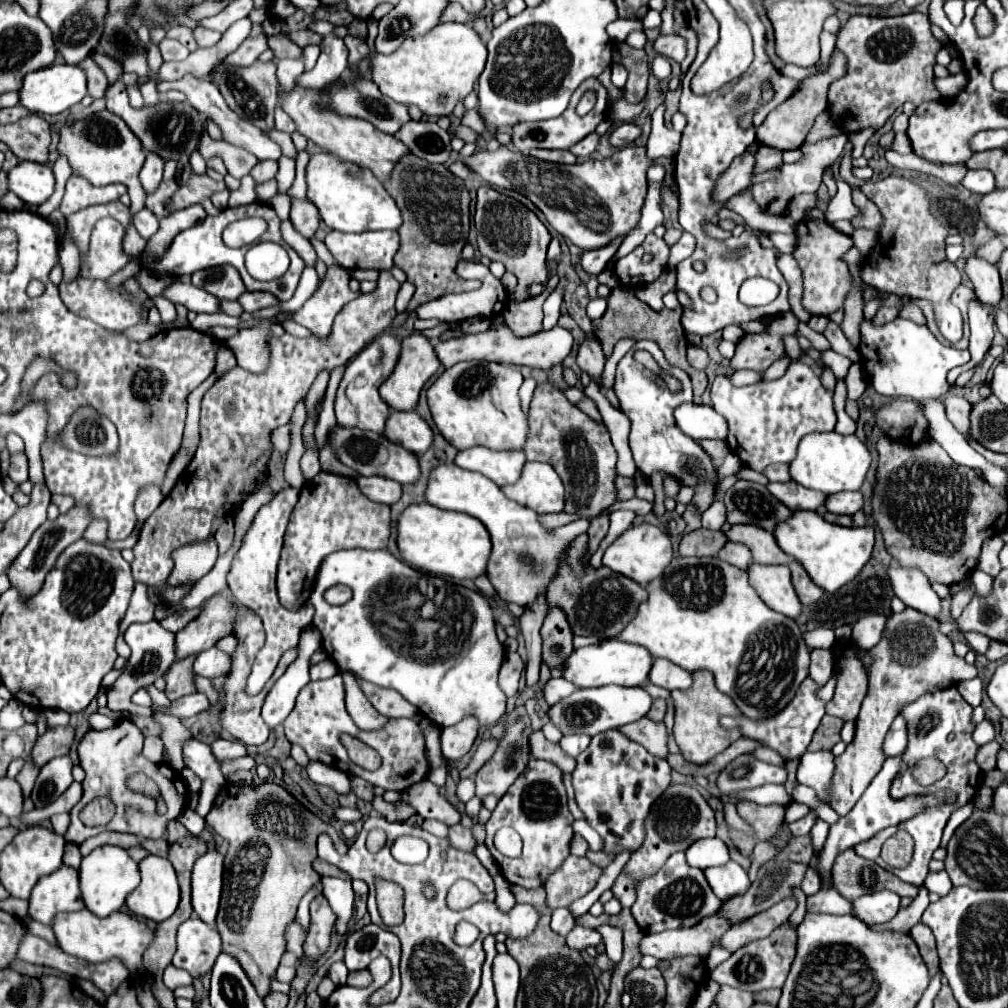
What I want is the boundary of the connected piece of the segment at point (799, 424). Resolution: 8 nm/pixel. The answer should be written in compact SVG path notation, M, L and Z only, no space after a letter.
M801 361L789 365L787 373L775 381L761 381L747 387L731 385L727 375L717 375L711 385L711 405L727 419L727 445L743 465L763 471L773 463L791 463L803 435L813 431L833 431L837 417L833 411L833 393Z

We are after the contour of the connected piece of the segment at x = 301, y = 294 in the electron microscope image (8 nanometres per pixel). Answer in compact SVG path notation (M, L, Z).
M305 267L303 273L301 274L298 287L293 295L293 299L289 301L283 301L275 307L267 307L267 309L261 309L255 313L255 317L273 317L281 311L297 311L305 299L309 299L315 292L315 287L317 287L317 271L313 267Z

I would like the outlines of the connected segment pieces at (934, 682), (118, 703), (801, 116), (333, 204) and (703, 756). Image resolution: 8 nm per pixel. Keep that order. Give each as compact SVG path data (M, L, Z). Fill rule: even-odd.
M911 607L887 617L883 637L871 649L871 655L875 657L875 663L869 673L869 693L855 721L855 739L847 745L845 753L835 759L835 779L831 779L829 805L839 815L847 815L853 809L873 777L881 771L885 761L881 745L893 719L897 717L899 705L915 701L923 693L947 689L953 683L977 677L977 667L965 663L965 659L953 653L951 639L939 631L939 621L931 619L931 615L923 615L921 611L913 611Z
M125 672L112 685L111 691L107 692L107 707L111 707L114 712L129 712L136 716L151 716L149 707L144 709L131 703L131 696L135 691L148 685L154 684L153 675L130 676L130 672Z
M833 51L829 67L823 73L811 75L803 79L803 87L799 87L799 91L795 91L795 95L791 95L791 99L783 101L779 107L775 107L765 121L761 123L761 127L755 127L757 133L757 141L761 145L779 149L779 151L789 151L789 149L797 149L802 146L808 133L815 123L815 117L821 113L821 105L827 105L827 91L831 81L839 79L841 75L845 75L847 71L847 59L841 51Z
M327 151L313 153L305 169L307 179L307 199L317 207L321 219L329 229L359 233L369 229L399 229L403 219L393 197L385 187L363 167L353 167L353 163L343 163Z
M693 671L693 685L687 691L673 691L673 705L675 705L675 727L673 737L681 749L681 755L697 765L703 765L711 761L715 755L725 751L733 741L737 741L741 735L739 731L725 731L719 725L721 715L739 715L739 709L731 701L729 695L723 695L715 687L715 679L709 671Z

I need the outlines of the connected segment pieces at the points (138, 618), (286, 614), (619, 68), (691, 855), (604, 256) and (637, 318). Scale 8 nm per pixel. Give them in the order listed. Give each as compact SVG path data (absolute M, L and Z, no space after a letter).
M136 583L134 587L127 615L123 617L123 623L119 625L119 637L117 637L117 643L115 643L117 655L121 655L125 659L129 657L129 655L123 655L123 647L125 647L123 633L125 633L125 629L131 623L145 623L154 619L156 605L147 599L147 586L141 584L143 583Z
M287 487L287 489L279 491L267 505L263 505L257 511L251 527L243 535L241 547L235 553L231 569L227 573L227 587L229 587L231 595L237 599L239 605L253 609L261 617L261 621L265 625L265 633L267 633L265 647L259 651L259 655L253 663L253 671L251 671L249 681L247 681L247 693L249 695L255 695L263 689L263 685L273 675L281 655L285 651L297 647L301 631L311 623L311 617L313 617L313 607L309 607L311 603L301 607L299 613L291 613L291 611L283 609L279 599L277 599L277 589L275 589L275 573L277 573L279 553L283 547L283 535L285 535L285 527L287 527L289 515L291 515L297 499L299 499L299 489Z
M613 63L611 69L611 82L615 87L624 89L625 81L627 81L627 69L621 63Z
M713 837L713 839L699 839L695 841L687 851L687 863L691 867L697 867L697 869L707 869L707 867L717 867L717 865L723 865L729 861L729 851L727 851L727 845Z
M615 239L613 245L607 245L607 247L601 247L601 249L595 249L595 251L585 251L583 257L581 257L583 271L593 273L593 275L601 273L607 267L607 263L613 259L613 255L617 253L621 243L623 243L623 239Z
M615 287L609 295L609 307L605 311L603 317L595 319L593 321L593 331L595 335L599 335L599 341L603 345L603 353L609 357L615 343L619 339L625 339L625 337L631 337L631 339L651 339L655 341L661 351L665 353L665 359L673 365L673 367L679 367L683 369L689 377L691 377L691 383L693 383L693 393L695 397L701 397L705 387L707 387L707 377L705 373L699 373L697 369L693 369L689 363L687 363L687 357L685 357L685 349L687 349L687 335L683 331L683 325L681 325L681 315L683 315L683 309L677 307L677 309L661 309L661 311L653 311L649 305L645 305L643 301L639 301L631 289L623 289L623 287Z

